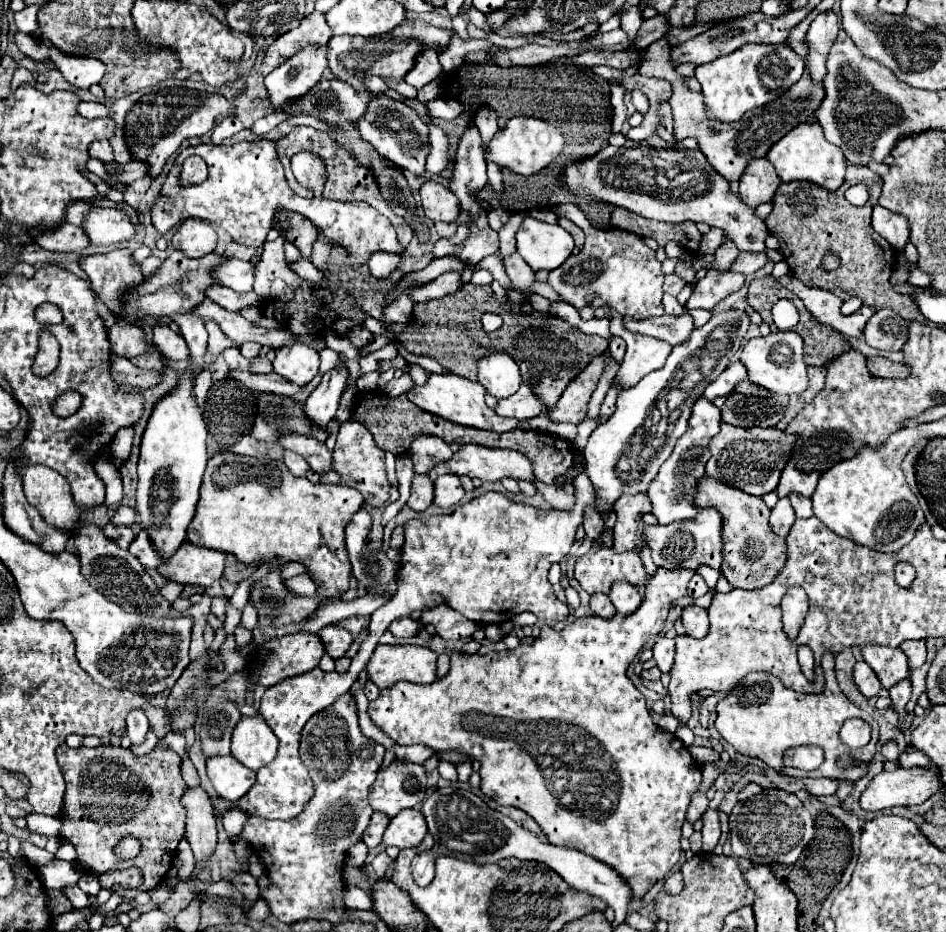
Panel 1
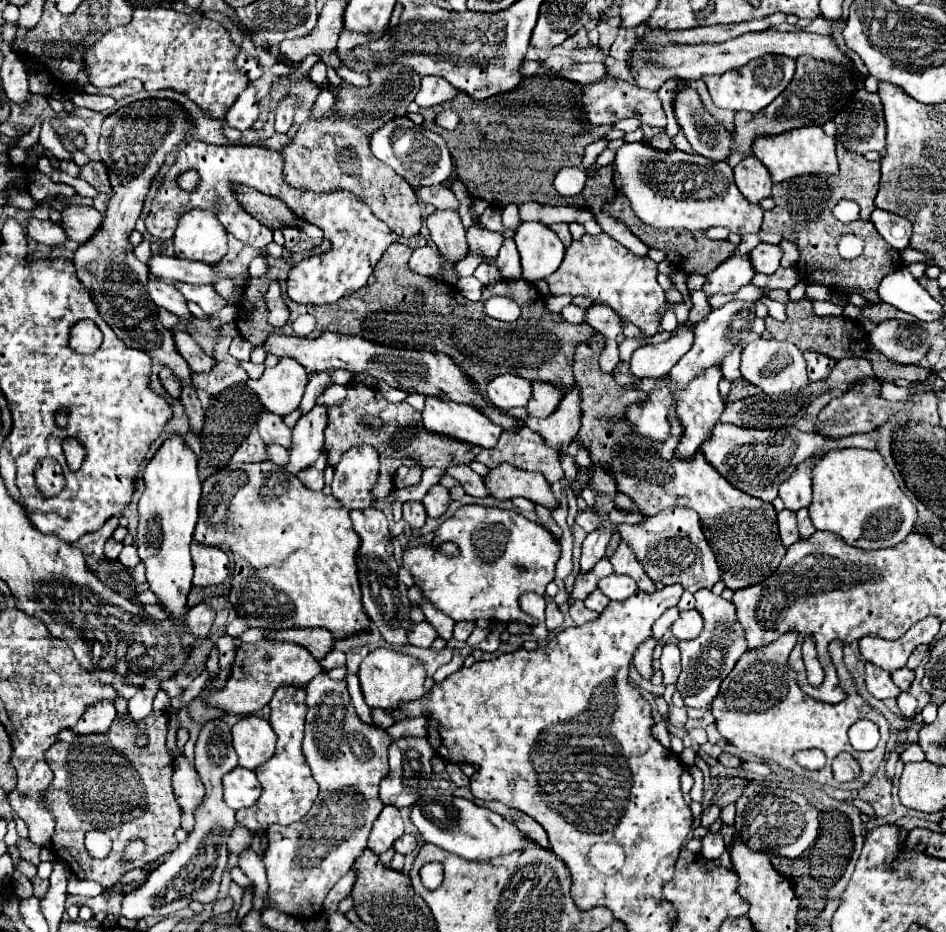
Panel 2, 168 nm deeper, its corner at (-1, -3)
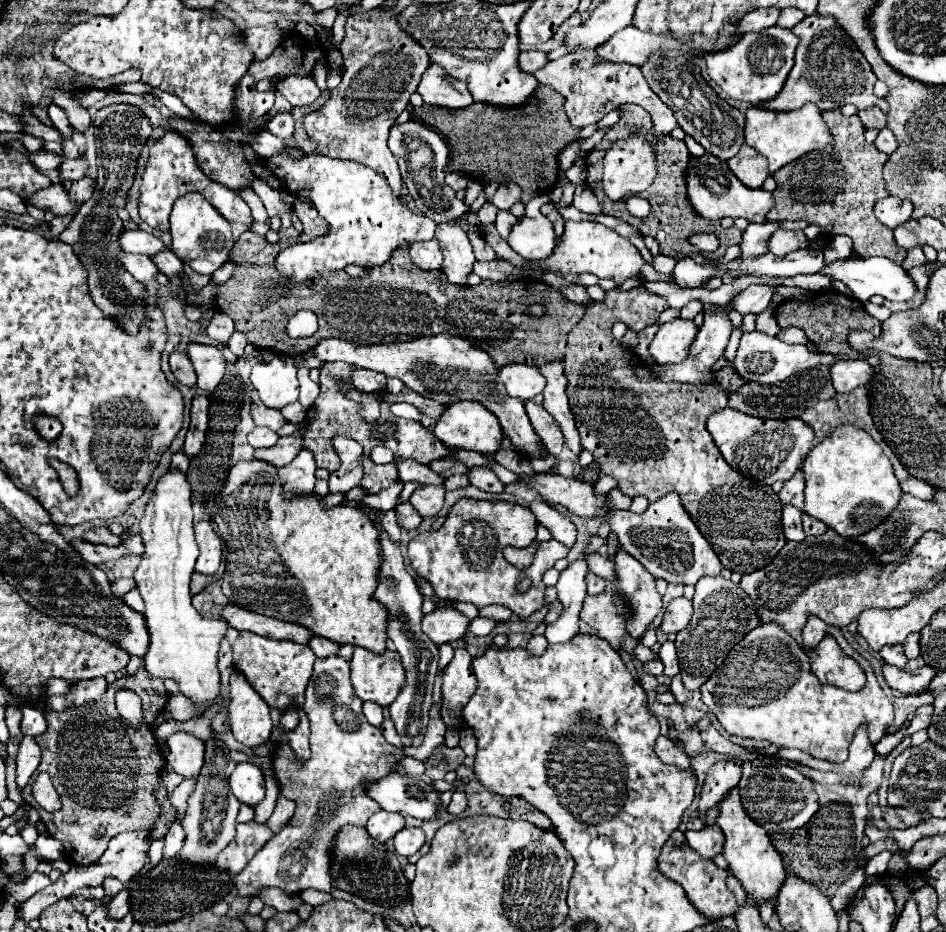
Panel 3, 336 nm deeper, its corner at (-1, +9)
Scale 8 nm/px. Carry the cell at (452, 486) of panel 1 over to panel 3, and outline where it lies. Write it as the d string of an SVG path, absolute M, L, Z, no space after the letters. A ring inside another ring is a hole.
M422 486L410 496L410 504L422 518L432 518L442 510L444 492L444 486Z

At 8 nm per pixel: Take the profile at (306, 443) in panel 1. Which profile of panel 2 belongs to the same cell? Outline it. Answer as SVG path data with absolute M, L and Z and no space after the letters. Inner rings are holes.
M264 412L260 416L258 430L260 430L260 438L266 444L280 444L280 446L284 446L284 448L290 450L290 446L292 446L290 428L284 424L282 416L276 416L272 412Z

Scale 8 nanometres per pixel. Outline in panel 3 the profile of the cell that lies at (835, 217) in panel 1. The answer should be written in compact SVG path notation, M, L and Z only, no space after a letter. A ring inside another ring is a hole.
M840 108L824 110L822 118L834 136L834 142L820 152L808 152L786 166L782 166L774 178L778 188L772 192L776 206L768 212L768 220L806 220L818 224L824 236L832 240L836 234L848 234L854 240L854 254L860 258L884 256L896 264L902 264L906 250L900 248L890 228L884 228L874 216L876 200L890 196L886 190L882 168L888 154L880 152L874 144L864 140L864 124L858 116L844 116Z

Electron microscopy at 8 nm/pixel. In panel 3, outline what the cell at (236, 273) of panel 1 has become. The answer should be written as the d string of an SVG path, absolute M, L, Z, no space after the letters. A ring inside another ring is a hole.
M124 230L120 236L120 248L124 252L152 256L164 248L162 240L144 232L144 230Z

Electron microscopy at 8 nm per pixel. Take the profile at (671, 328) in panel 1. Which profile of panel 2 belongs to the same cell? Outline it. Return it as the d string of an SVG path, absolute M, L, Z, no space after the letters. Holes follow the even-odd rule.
M594 304L586 310L586 322L600 334L606 336L606 342L616 342L616 336L624 332L622 318L606 304Z

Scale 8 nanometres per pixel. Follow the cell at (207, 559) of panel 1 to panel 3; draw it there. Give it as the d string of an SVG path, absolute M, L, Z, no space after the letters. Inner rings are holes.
M196 522L196 544L200 548L200 556L196 560L196 572L200 574L216 574L222 560L222 542L214 532L210 522Z

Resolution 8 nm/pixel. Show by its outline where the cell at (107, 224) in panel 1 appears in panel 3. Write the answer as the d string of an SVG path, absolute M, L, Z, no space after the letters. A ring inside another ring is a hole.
M50 184L44 188L44 192L36 192L36 196L28 196L24 202L28 206L50 210L54 216L62 216L74 208L74 202L68 198L68 192L62 188L62 184Z

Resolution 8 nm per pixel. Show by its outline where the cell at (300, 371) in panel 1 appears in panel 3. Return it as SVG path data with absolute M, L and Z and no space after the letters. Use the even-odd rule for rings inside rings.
M274 356L272 362L262 362L252 368L250 380L260 394L260 400L274 410L298 400L296 366L290 356Z

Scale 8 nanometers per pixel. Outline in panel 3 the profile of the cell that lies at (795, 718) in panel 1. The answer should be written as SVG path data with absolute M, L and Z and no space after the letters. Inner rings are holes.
M760 624L732 648L724 664L720 664L720 668L716 668L700 686L702 702L732 736L766 740L782 748L798 748L828 762L844 762L854 732L864 724L870 726L868 738L876 744L892 724L894 710L890 698L880 688L870 662L846 642L838 628L832 628L832 634L840 648L866 670L868 682L862 690L848 692L820 684L810 670L810 658L804 648L778 624Z

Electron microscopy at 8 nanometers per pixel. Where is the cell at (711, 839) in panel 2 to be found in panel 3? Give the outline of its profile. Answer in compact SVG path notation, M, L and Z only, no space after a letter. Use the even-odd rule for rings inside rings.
M706 826L700 832L686 832L686 840L688 844L692 844L692 848L696 852L700 852L700 856L704 856L704 860L712 860L714 856L722 854L722 846L724 846L724 834L720 830L720 826Z

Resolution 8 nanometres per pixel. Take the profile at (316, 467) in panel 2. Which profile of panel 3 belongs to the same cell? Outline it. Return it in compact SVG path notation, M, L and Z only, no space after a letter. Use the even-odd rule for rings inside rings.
M302 450L290 464L286 464L284 468L278 470L280 482L282 482L282 492L286 498L292 496L308 496L314 492L314 484L316 484L316 462L312 452Z

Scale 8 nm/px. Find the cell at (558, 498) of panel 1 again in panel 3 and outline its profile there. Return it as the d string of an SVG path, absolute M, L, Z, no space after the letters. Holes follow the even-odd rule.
M666 494L656 504L650 504L644 514L610 510L608 520L622 548L634 556L654 578L662 578L668 584L694 586L702 576L718 576L722 570L720 558L680 504L678 494Z

